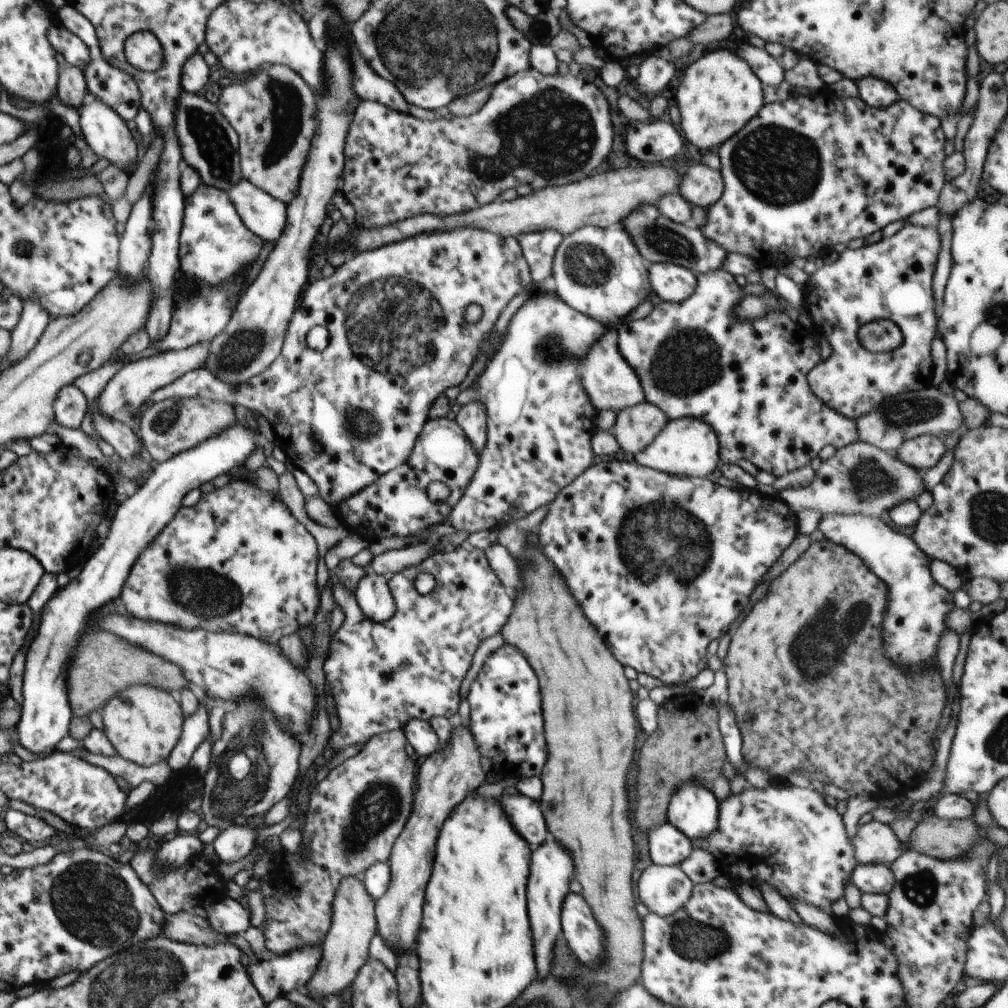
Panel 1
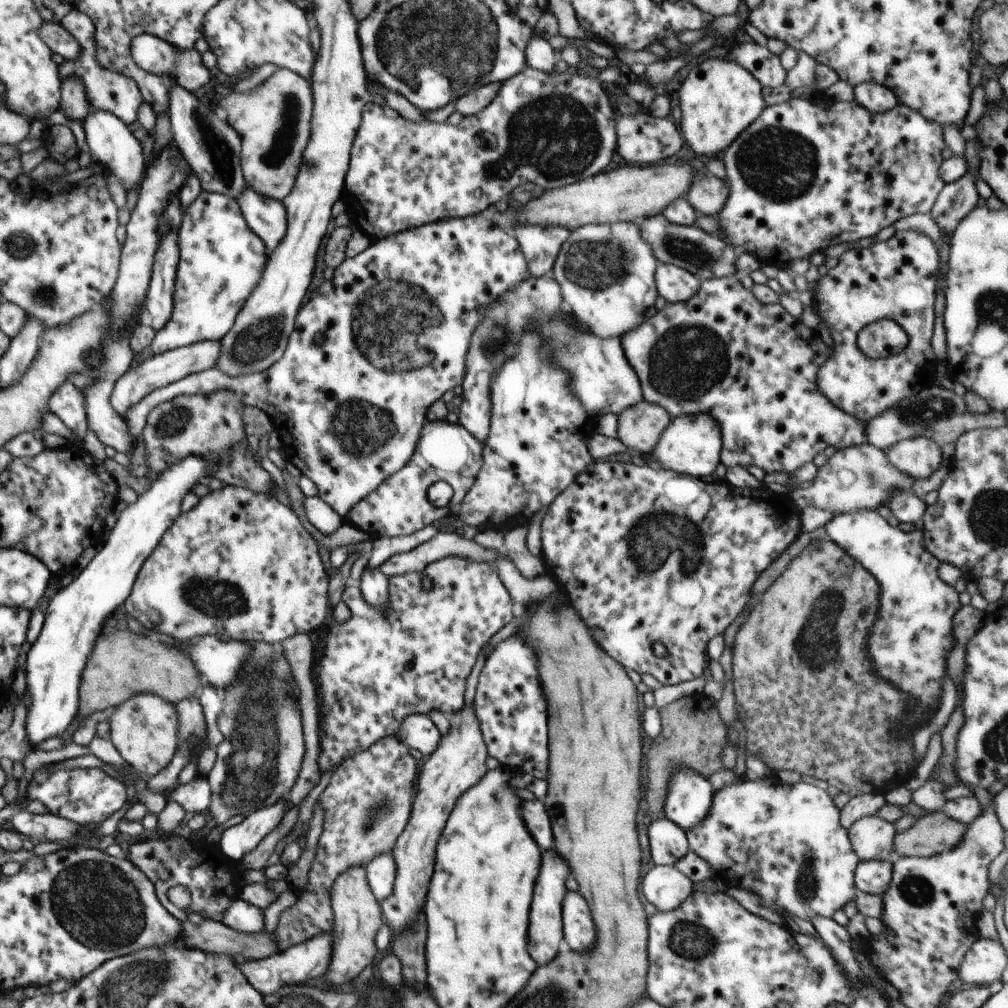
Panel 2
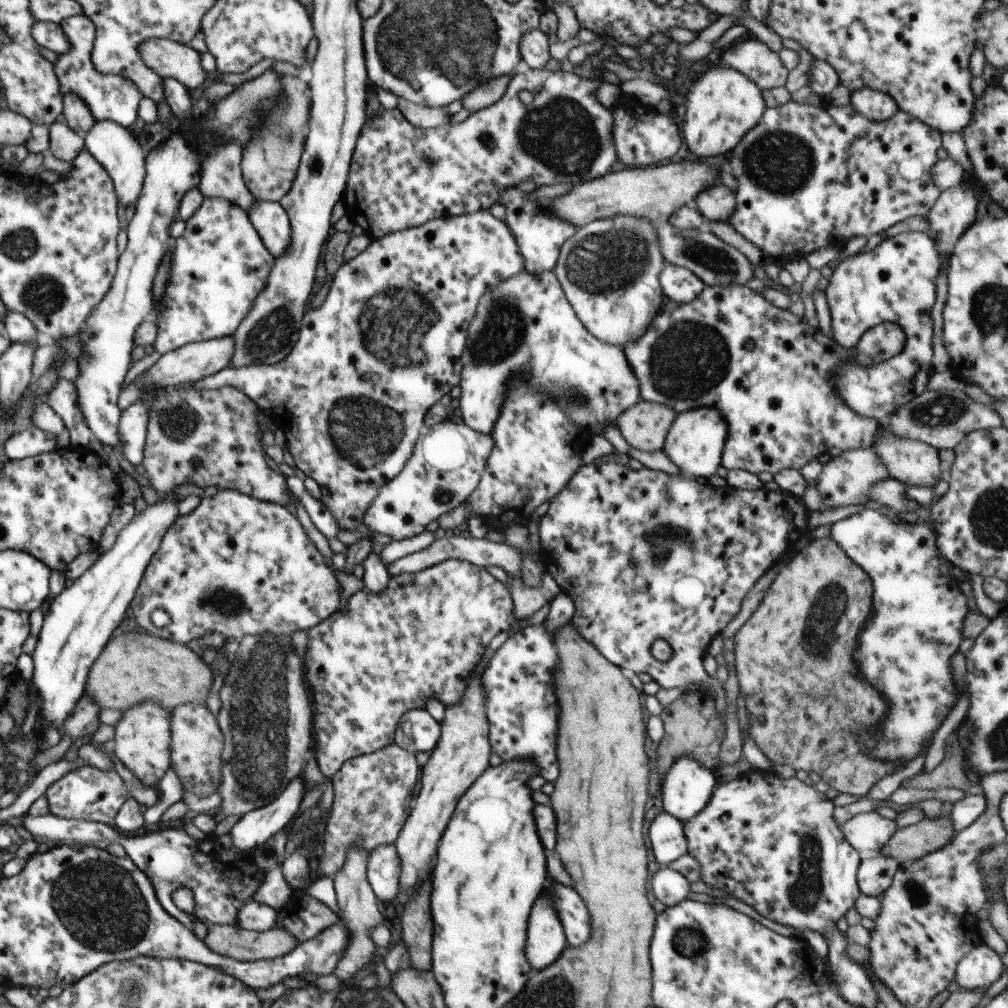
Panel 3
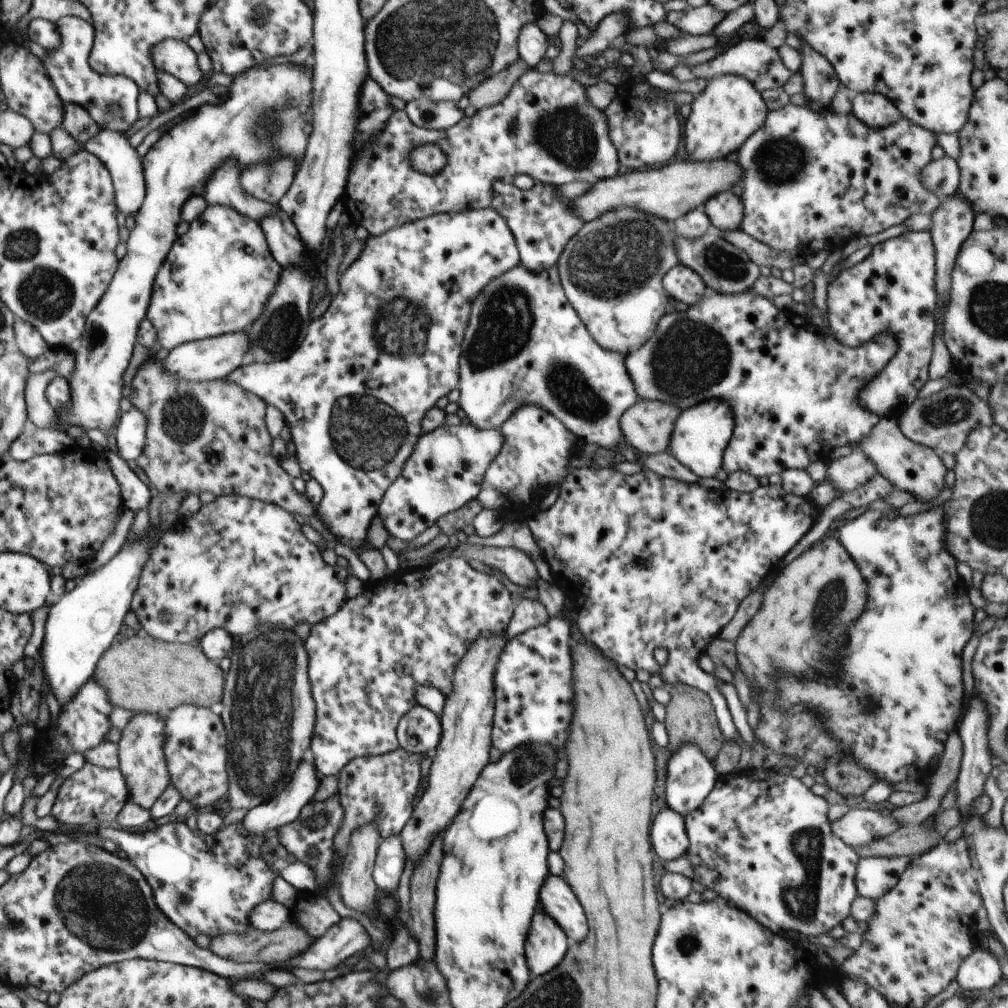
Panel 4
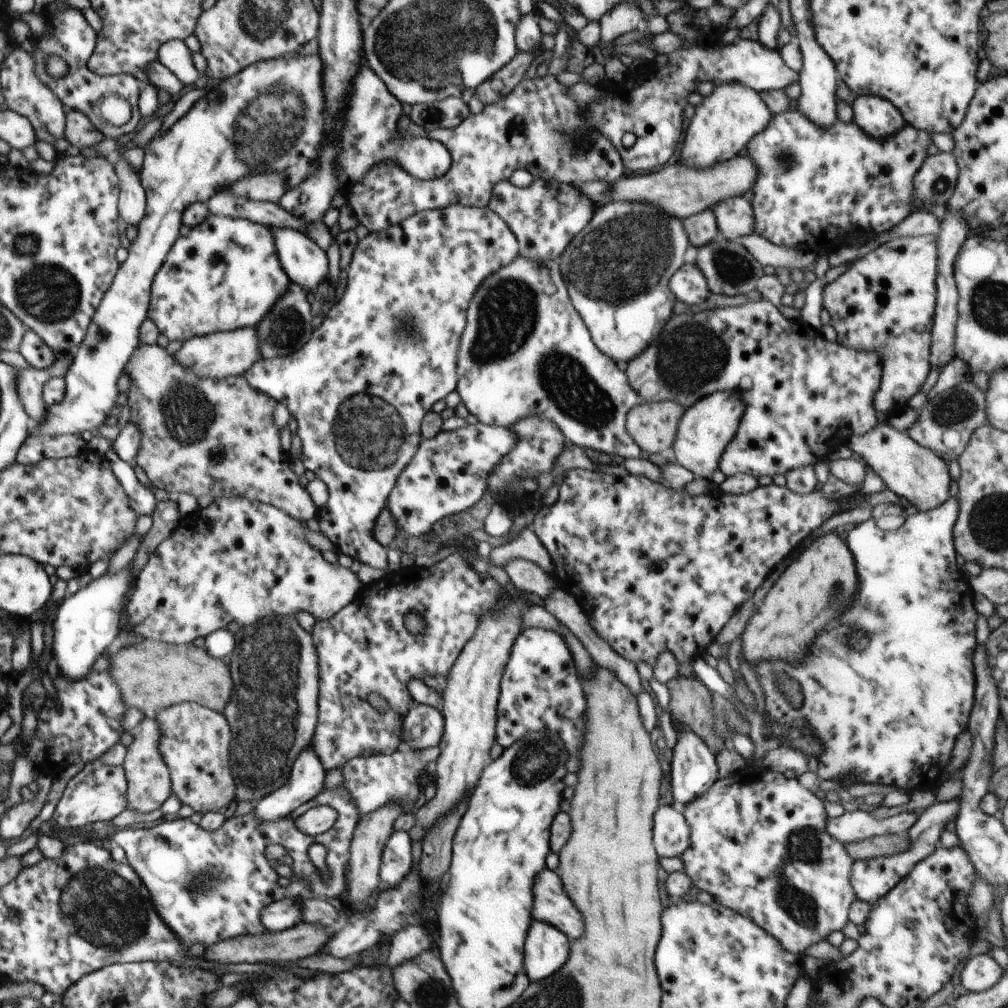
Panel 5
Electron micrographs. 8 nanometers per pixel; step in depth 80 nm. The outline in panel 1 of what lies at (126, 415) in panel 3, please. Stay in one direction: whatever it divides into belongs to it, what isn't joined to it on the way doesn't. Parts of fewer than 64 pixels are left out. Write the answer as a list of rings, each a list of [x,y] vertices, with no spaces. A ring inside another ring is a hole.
[[[460,227],[429,233],[423,232],[422,234],[388,243],[375,249],[360,251],[353,256],[349,256],[345,263],[330,278],[322,278],[322,280],[314,282],[312,286],[310,284],[307,285],[308,288],[302,294],[300,303],[290,319],[280,356],[276,357],[274,362],[264,372],[245,380],[243,384],[231,385],[220,380],[211,370],[200,367],[199,369],[187,372],[174,382],[155,390],[151,394],[149,403],[159,403],[166,399],[198,397],[206,400],[228,401],[231,405],[238,404],[238,406],[242,406],[244,404],[246,408],[250,408],[250,410],[255,411],[256,414],[260,414],[264,419],[268,420],[272,425],[273,431],[278,436],[278,446],[284,450],[287,460],[295,467],[302,469],[316,483],[317,489],[319,490],[318,496],[324,502],[336,508],[341,503],[350,499],[351,496],[363,491],[368,485],[376,483],[382,475],[407,462],[413,451],[416,439],[420,436],[422,428],[428,422],[432,403],[440,394],[448,390],[450,386],[460,386],[464,382],[468,370],[470,370],[470,367],[479,354],[479,344],[483,341],[483,338],[492,331],[494,323],[498,320],[498,316],[506,308],[508,302],[515,295],[524,292],[530,286],[531,282],[532,278],[529,272],[529,264],[524,258],[520,243],[517,239],[515,237],[503,237],[492,231],[478,227]],[[474,303],[482,308],[483,313],[478,322],[470,324],[466,320],[464,312],[466,312],[467,306]],[[316,325],[323,326],[329,332],[330,344],[328,344],[328,348],[321,351],[310,348],[306,340],[308,332]]]

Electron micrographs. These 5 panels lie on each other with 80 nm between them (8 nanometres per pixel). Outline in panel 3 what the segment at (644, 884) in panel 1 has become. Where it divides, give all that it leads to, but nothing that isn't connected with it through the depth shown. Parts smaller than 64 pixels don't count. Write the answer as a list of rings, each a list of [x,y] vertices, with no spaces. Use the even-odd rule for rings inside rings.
[[[662,866],[652,878],[652,890],[660,902],[671,907],[686,899],[688,892],[690,892],[690,883],[679,872],[668,866]]]

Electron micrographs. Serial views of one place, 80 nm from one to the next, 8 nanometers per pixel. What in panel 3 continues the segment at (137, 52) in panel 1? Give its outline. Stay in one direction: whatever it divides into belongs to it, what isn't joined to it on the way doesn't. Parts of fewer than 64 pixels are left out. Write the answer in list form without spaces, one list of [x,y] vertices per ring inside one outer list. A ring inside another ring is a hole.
[[[150,39],[139,46],[143,61],[163,79],[174,77],[189,90],[204,82],[200,53],[172,39]]]

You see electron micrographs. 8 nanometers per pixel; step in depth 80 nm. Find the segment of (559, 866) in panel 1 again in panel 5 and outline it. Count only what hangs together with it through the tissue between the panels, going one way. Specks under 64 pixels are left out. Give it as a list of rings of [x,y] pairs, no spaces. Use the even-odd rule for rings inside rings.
[[[532,920],[524,947],[523,965],[530,983],[552,976],[568,960],[568,938],[552,925]]]

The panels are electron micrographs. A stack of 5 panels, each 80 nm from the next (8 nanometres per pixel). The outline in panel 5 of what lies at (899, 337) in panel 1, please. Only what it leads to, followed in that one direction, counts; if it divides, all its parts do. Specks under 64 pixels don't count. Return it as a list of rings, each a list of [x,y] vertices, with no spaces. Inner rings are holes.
[[[762,299],[758,302],[746,302],[740,306],[723,307],[707,309],[696,314],[681,314],[672,316],[664,325],[660,336],[650,343],[650,346],[641,352],[635,359],[623,366],[627,374],[628,382],[631,387],[646,402],[652,401],[674,401],[681,404],[684,408],[691,407],[697,400],[708,396],[709,394],[720,391],[738,391],[745,402],[745,411],[743,419],[740,421],[737,433],[728,443],[728,446],[722,451],[718,468],[727,476],[735,474],[747,474],[755,479],[760,476],[785,476],[792,469],[806,465],[815,465],[828,459],[830,452],[838,450],[842,445],[848,445],[848,442],[854,436],[860,436],[871,431],[878,424],[876,423],[876,410],[873,405],[874,395],[879,389],[881,383],[881,358],[872,351],[857,351],[841,345],[838,341],[830,342],[821,330],[816,330],[808,326],[801,318],[797,320],[786,319],[770,301]]]

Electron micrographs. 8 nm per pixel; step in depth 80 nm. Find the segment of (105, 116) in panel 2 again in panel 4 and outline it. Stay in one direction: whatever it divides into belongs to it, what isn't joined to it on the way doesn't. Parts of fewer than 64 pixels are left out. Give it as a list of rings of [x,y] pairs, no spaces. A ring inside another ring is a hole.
[[[101,129],[82,148],[99,158],[110,171],[119,212],[126,216],[135,216],[145,199],[145,180],[142,158],[138,156],[136,149],[130,145],[128,138],[115,130]]]

